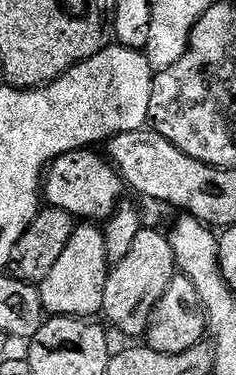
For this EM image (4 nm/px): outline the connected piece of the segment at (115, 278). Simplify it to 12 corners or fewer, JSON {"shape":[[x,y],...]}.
{"shape":[[137,233],[108,270],[102,318],[146,336],[176,273],[170,238]]}

